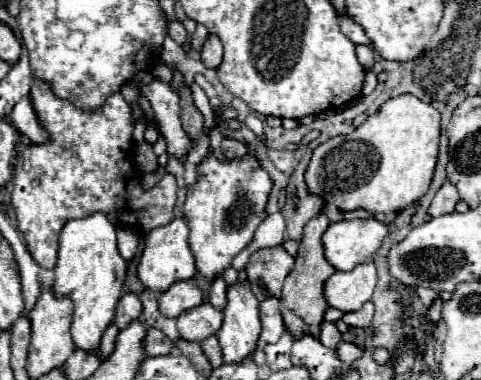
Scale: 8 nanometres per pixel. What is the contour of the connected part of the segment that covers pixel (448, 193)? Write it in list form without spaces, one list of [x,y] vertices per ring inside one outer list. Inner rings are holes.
[[[447,180],[439,192],[433,196],[433,202],[429,206],[429,214],[431,216],[443,216],[443,214],[451,214],[455,210],[455,204],[459,202],[459,194],[457,188]]]

